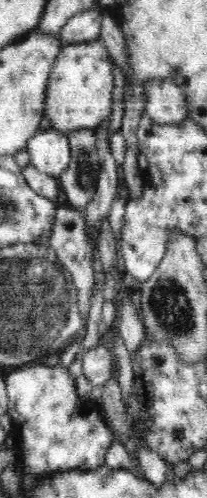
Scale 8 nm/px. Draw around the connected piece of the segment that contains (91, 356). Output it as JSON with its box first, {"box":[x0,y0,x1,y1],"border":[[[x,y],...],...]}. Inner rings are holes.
{"box":[82,345,115,389],"border":[[[107,345],[94,347],[82,357],[82,373],[93,387],[105,389],[115,374],[115,356]]]}

